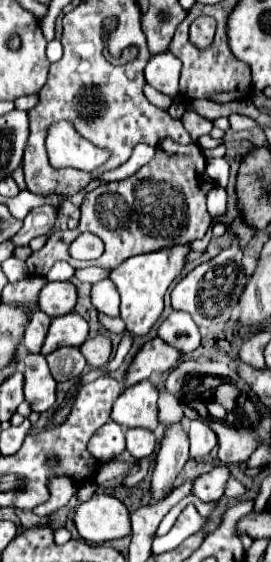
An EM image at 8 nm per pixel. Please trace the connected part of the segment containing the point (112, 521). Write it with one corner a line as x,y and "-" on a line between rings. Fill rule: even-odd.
97,494
77,506
75,526
83,540
103,544
131,534
131,516
123,502
113,496

